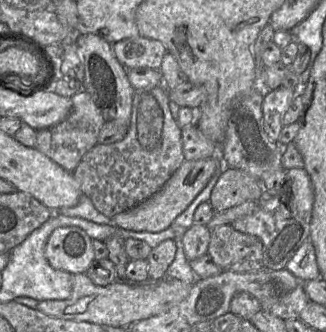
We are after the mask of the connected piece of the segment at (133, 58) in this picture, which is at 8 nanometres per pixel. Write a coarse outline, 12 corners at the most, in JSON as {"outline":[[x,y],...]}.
{"outline":[[158,40],[112,44],[126,69],[159,70],[166,47]]}

